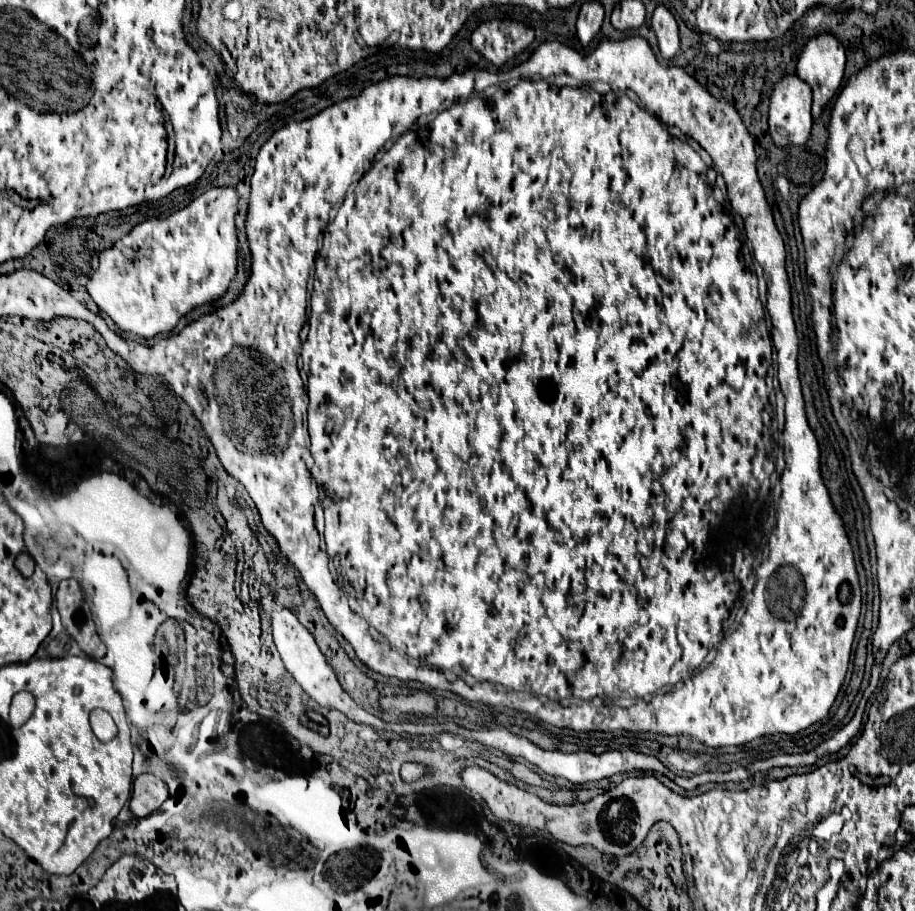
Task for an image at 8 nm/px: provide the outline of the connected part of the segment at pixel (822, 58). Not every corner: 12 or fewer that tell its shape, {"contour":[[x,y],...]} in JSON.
{"contour":[[833,35],[809,39],[797,75],[811,85],[813,119],[839,95],[845,49]]}

